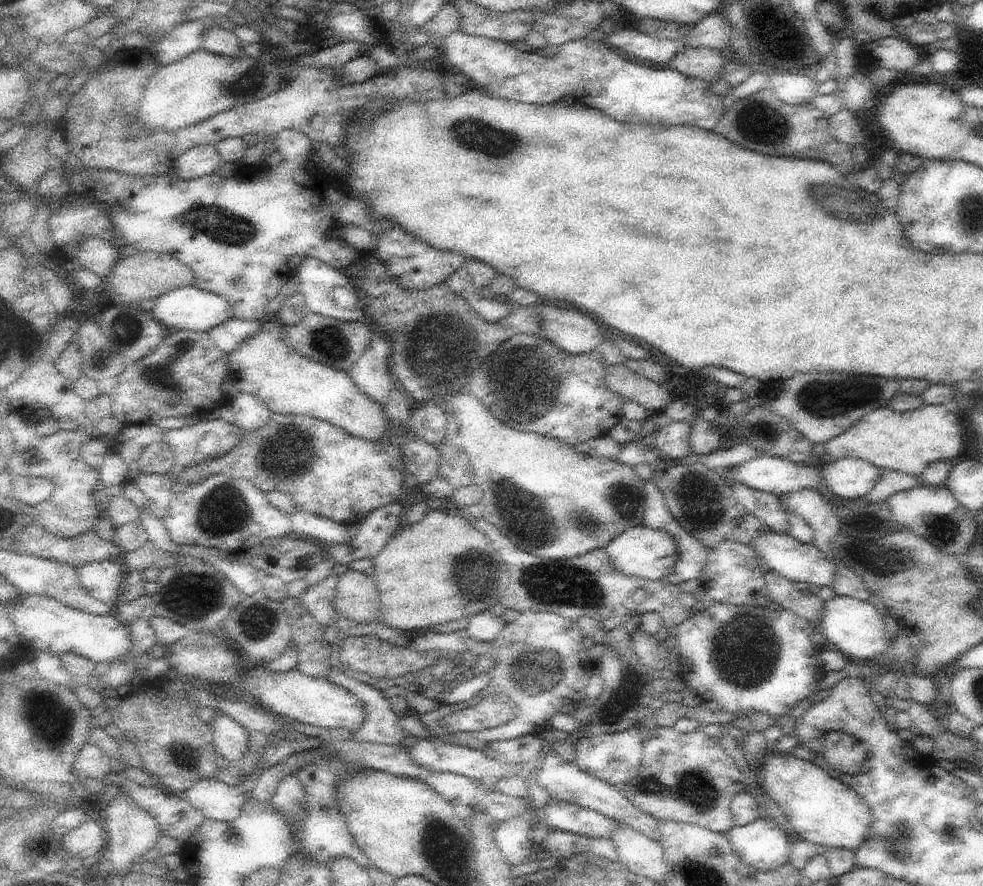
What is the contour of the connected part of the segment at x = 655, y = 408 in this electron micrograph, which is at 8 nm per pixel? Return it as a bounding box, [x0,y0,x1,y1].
[605,364,674,412]

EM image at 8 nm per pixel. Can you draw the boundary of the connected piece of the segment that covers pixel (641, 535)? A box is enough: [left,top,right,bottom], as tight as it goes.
[606,525,679,580]

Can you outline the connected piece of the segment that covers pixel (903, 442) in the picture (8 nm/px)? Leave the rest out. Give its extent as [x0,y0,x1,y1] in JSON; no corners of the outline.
[822,405,965,476]

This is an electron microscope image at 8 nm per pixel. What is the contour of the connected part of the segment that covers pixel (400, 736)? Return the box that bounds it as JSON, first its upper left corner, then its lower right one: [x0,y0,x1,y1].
[327,668,406,744]

